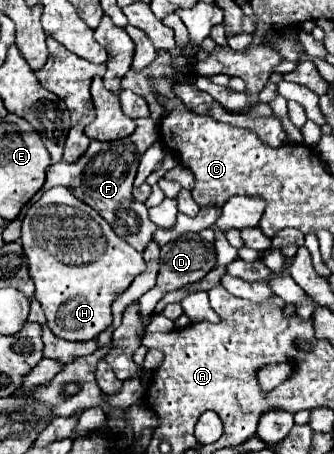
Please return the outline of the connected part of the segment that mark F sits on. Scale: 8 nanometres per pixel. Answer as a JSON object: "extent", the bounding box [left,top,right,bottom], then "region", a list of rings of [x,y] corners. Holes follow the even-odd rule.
{"extent":[47,116,159,252],"region":[[[151,116],[147,118],[139,118],[137,120],[137,128],[131,136],[123,138],[123,146],[121,142],[99,142],[99,140],[91,140],[87,152],[75,162],[75,164],[67,164],[67,162],[57,162],[51,164],[47,170],[47,188],[53,186],[67,186],[71,190],[83,190],[83,192],[73,192],[79,200],[83,200],[85,204],[89,204],[93,210],[97,210],[113,228],[113,232],[123,238],[127,244],[131,244],[135,250],[143,252],[143,248],[149,244],[153,232],[157,230],[157,226],[149,220],[147,216],[147,208],[145,204],[139,204],[133,200],[133,180],[135,180],[135,172],[139,166],[139,160],[143,156],[143,152],[155,142],[159,140],[159,122],[155,122]],[[103,156],[113,156],[111,164],[103,164]]]}

